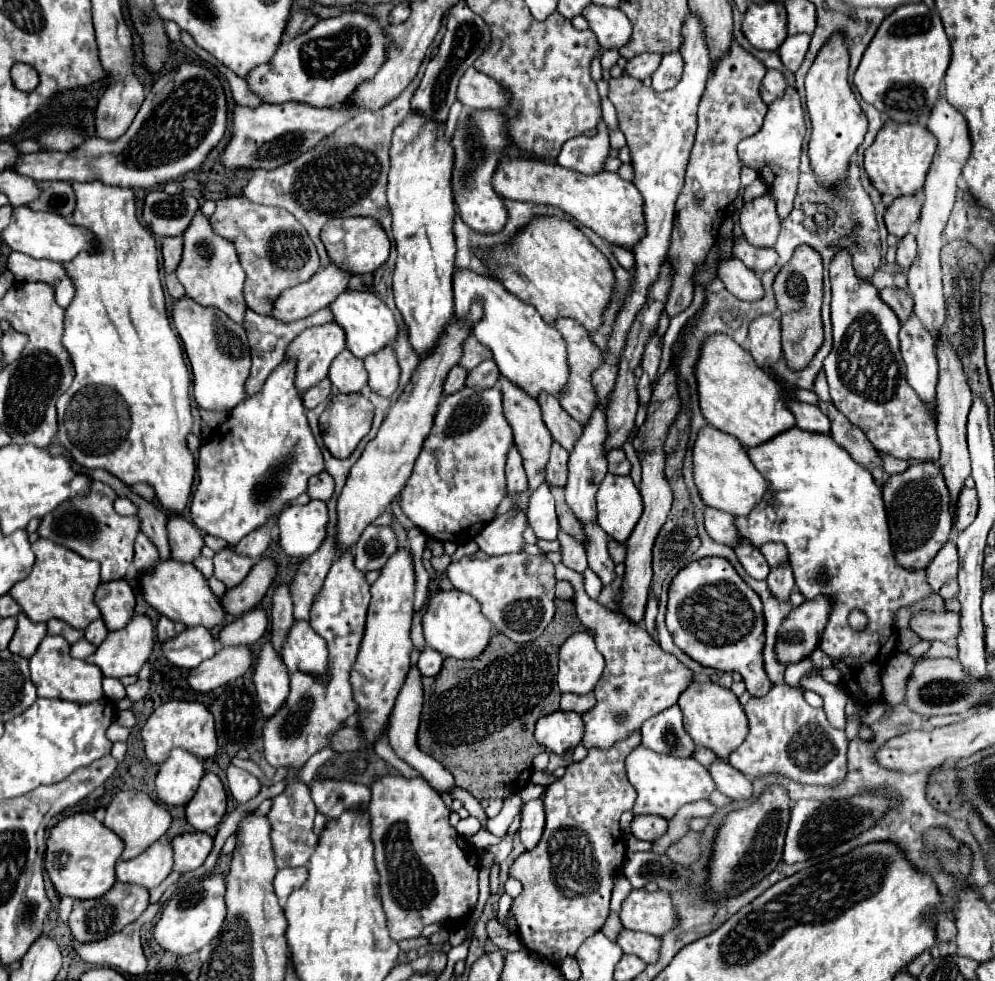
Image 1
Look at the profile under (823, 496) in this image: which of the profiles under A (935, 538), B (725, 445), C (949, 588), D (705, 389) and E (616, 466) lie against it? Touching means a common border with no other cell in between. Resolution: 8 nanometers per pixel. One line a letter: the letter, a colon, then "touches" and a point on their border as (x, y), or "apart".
A: touches (891, 540)
B: touches (762, 476)
C: touches (928, 582)
D: touches (770, 439)
E: apart

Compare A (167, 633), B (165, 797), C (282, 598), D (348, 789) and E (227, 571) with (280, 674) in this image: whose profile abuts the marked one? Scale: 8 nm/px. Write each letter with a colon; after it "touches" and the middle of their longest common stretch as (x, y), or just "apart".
A: apart
B: apart
C: touches (275, 650)
D: apart
E: apart

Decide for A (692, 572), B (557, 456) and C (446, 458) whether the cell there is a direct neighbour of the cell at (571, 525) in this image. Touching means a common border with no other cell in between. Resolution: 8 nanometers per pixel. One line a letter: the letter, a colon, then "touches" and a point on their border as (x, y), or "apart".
A: apart
B: touches (556, 487)
C: apart

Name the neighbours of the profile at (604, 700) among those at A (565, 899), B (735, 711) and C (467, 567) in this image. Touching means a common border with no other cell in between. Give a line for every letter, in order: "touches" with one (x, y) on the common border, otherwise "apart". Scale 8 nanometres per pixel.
A: touches (614, 743)
B: touches (684, 690)
C: touches (555, 573)

